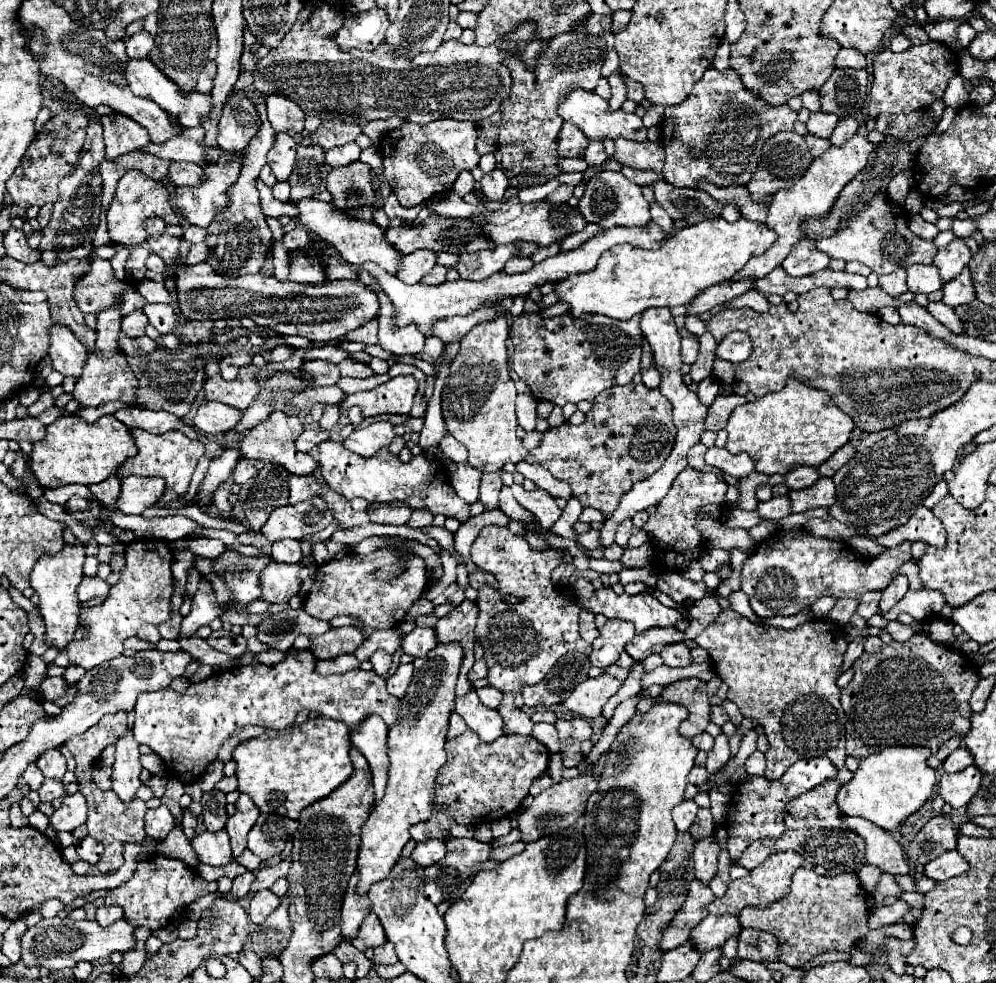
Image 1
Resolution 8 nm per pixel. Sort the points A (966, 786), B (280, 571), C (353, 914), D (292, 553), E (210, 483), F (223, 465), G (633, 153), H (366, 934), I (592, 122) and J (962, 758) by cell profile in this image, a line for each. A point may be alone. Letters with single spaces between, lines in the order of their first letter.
A
B
C
D
E F
G
H
I
J

